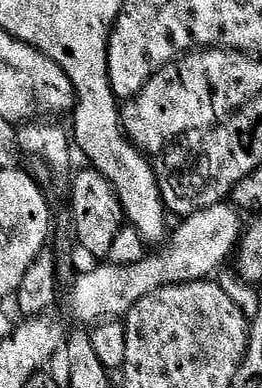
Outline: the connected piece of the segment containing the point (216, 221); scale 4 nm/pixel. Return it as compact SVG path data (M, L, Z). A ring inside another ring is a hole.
M223 201L208 209L185 216L178 228L169 232L168 238L157 248L158 255L147 254L130 265L116 265L109 261L73 278L68 297L68 309L81 324L123 318L132 305L160 287L168 284L191 283L197 279L209 280L210 275L226 258L235 254L244 230L239 208Z

